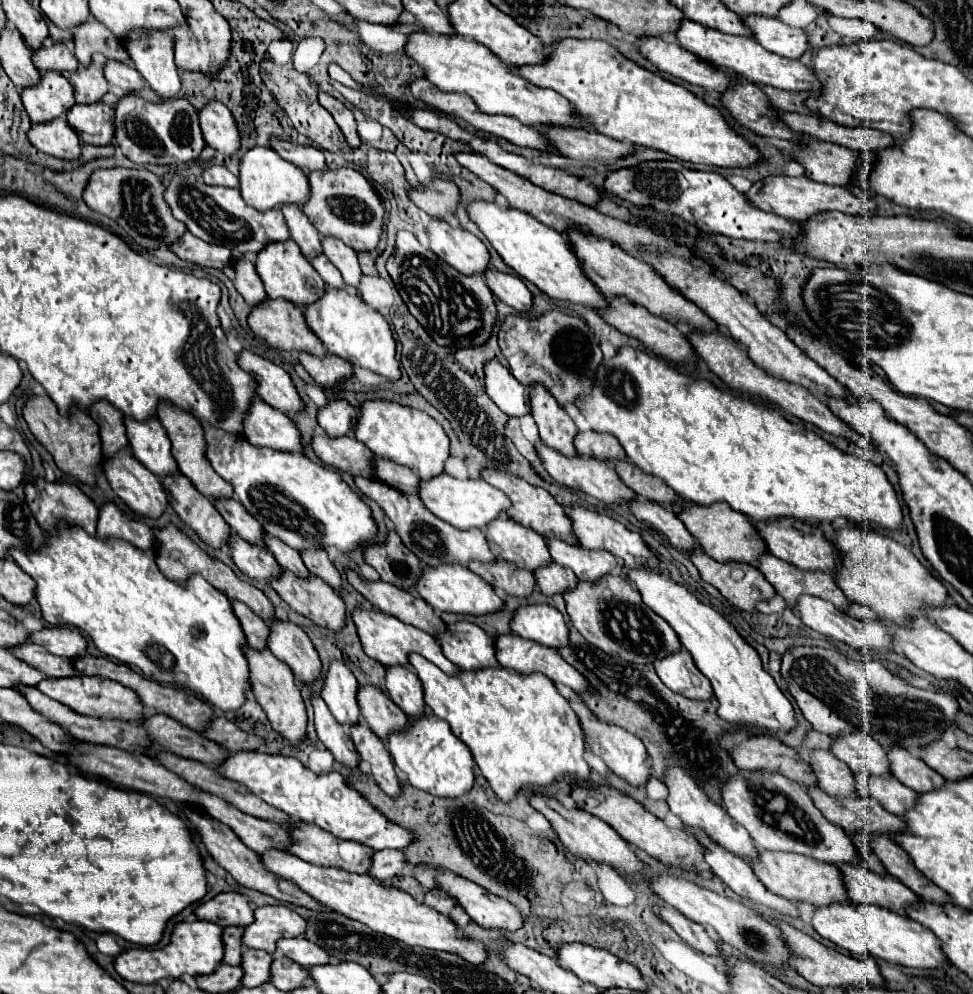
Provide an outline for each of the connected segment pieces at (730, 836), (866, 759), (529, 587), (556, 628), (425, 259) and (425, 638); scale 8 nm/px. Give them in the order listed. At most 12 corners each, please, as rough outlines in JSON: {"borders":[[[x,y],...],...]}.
{"borders":[[[680,766],[664,776],[670,812],[744,862],[756,844]],[[846,734],[832,754],[858,774],[892,774],[870,736]],[[508,562],[470,570],[498,592],[528,598],[536,588],[530,570]],[[548,604],[520,608],[518,636],[554,650],[570,642],[562,614]],[[410,232],[386,270],[436,344],[484,346],[494,294]],[[356,608],[360,642],[384,666],[424,656],[444,674],[458,666],[430,634],[394,616]]]}

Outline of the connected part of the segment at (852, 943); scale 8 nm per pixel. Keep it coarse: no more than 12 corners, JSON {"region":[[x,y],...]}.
{"region":[[876,904],[816,908],[822,938],[920,970],[950,962],[928,928]]}

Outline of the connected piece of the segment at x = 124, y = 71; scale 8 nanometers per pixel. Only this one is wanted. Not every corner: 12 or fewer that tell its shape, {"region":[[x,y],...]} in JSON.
{"region":[[108,60],[104,76],[126,94],[144,88],[140,72],[130,64]]}

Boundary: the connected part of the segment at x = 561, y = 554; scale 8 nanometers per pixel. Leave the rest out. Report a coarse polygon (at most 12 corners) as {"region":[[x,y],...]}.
{"region":[[548,540],[556,564],[598,582],[620,566],[614,554]]}

